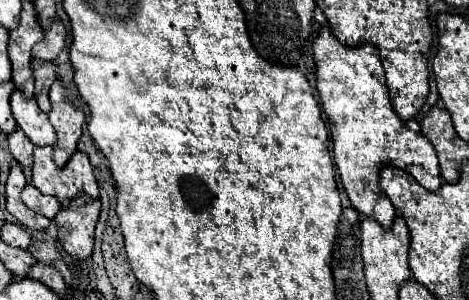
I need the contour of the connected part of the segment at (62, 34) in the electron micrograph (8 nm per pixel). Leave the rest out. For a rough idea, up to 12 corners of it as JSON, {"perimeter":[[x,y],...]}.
{"perimeter":[[55,20],[33,58],[53,62],[65,46],[63,22]]}

